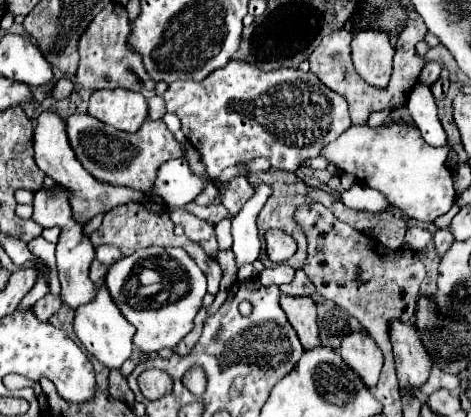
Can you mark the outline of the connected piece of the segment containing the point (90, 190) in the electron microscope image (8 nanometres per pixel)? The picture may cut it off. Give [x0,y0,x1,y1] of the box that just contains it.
[34,111,166,223]

